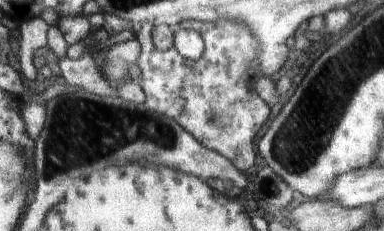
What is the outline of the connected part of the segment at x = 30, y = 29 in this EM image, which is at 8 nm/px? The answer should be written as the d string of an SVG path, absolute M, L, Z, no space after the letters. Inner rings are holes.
M32 17L18 26L22 33L20 38L20 68L23 73L26 71L26 75L34 81L36 75L30 75L30 73L36 73L36 65L34 65L36 59L34 57L36 57L36 51L48 47L48 31L50 31L51 25L42 17Z

